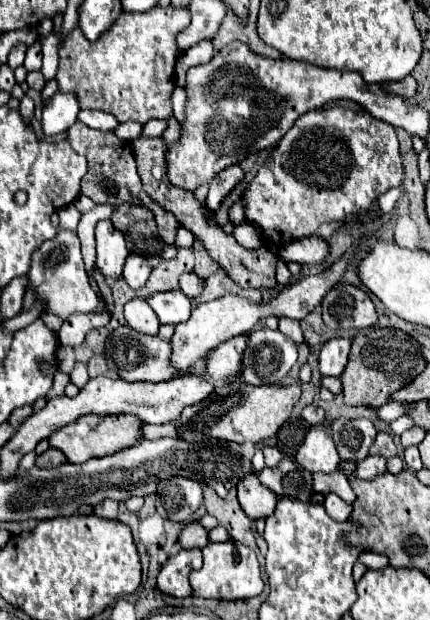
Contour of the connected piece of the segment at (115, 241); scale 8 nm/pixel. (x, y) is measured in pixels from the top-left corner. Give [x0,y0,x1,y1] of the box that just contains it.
[96,220,128,276]

